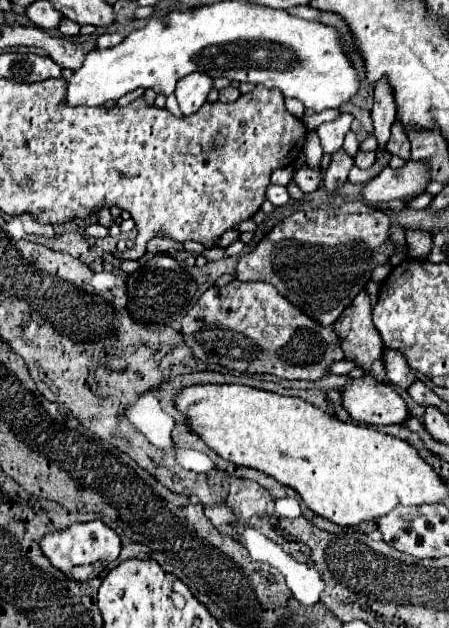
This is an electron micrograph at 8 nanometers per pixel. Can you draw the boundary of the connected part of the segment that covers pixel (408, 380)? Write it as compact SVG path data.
M386 350L384 352L384 366L386 366L386 376L392 384L400 386L402 390L408 390L414 384L416 376L408 368L408 364L406 364L404 356L400 356L400 352Z

